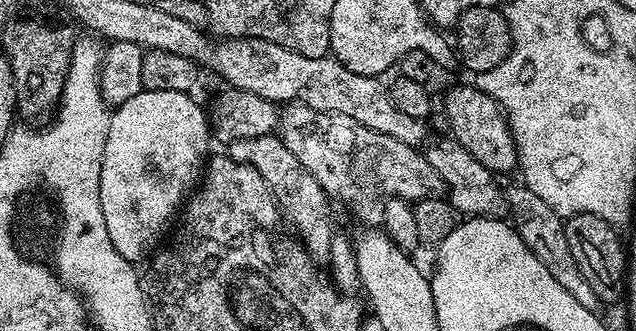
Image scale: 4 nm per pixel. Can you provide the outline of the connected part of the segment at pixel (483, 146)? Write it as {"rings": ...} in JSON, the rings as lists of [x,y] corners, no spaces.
{"rings":[[[474,85],[467,87],[451,87],[443,99],[443,111],[447,114],[447,123],[451,126],[450,138],[468,151],[485,169],[489,169],[496,176],[503,177],[506,171],[515,171],[519,166],[519,154],[515,148],[515,138],[507,125],[507,116],[481,89]]]}

